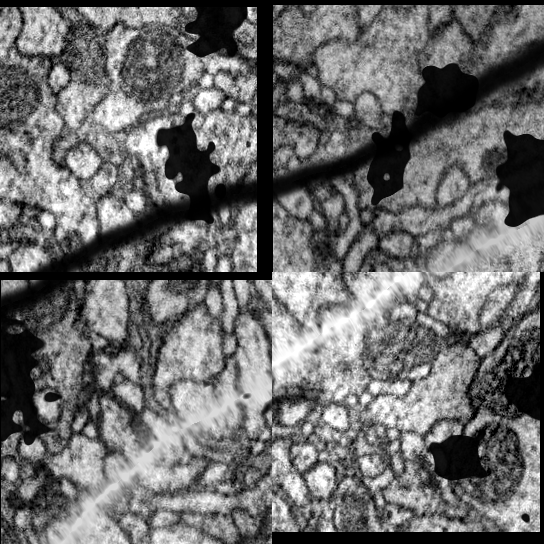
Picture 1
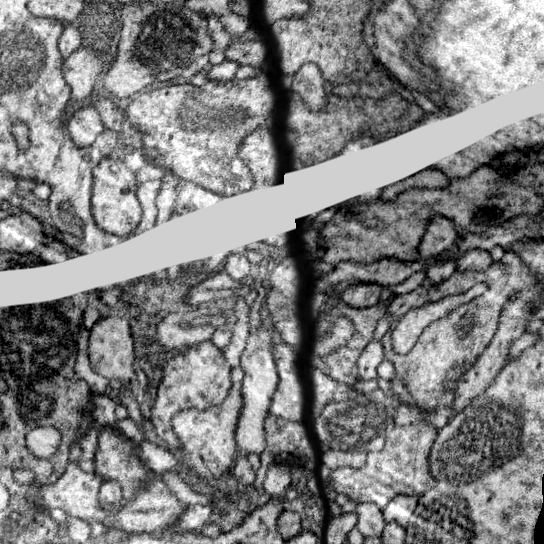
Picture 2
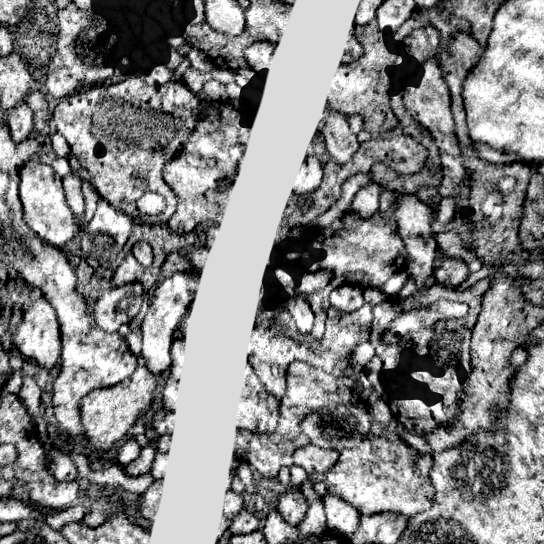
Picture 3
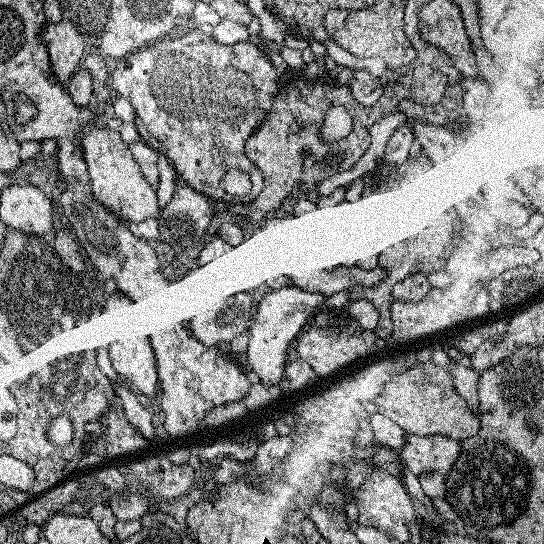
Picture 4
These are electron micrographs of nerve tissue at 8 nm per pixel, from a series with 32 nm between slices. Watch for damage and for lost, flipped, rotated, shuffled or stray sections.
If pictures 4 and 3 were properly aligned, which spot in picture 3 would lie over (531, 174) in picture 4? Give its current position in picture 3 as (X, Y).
(483, 231)

